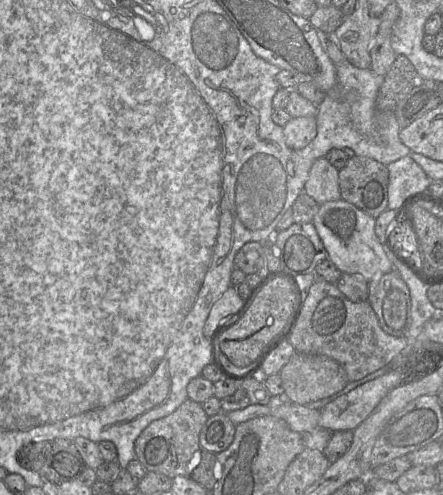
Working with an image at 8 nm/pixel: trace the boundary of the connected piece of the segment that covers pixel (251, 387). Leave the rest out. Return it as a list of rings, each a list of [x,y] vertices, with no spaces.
[[[261,375],[258,379],[249,379],[238,384],[234,394],[221,399],[221,412],[240,410],[255,404],[267,405],[271,394],[263,383],[264,377]]]

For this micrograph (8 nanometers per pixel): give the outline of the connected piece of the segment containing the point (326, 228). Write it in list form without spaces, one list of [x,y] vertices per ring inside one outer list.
[[[343,199],[319,205],[312,221],[327,251],[328,258],[341,273],[360,274],[368,282],[394,269],[375,234],[375,218]]]

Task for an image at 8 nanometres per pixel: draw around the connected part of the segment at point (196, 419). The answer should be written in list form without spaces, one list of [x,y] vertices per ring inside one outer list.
[[[185,400],[174,412],[151,422],[135,442],[136,459],[146,472],[157,472],[170,478],[189,476],[201,456],[200,432],[208,419],[202,404]]]

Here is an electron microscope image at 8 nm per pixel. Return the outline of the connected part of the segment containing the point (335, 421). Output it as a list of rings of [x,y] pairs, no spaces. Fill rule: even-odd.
[[[412,365],[404,367],[403,371],[401,369],[391,370],[385,375],[358,386],[350,392],[336,398],[320,409],[318,427],[331,432],[353,431],[372,413],[390,391],[408,382],[410,372],[416,375],[415,371],[412,370]]]

